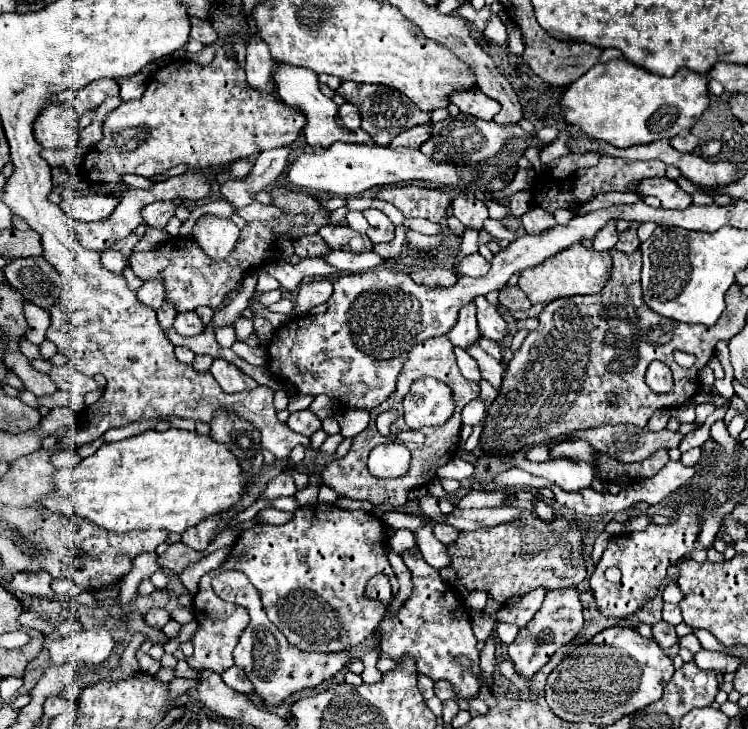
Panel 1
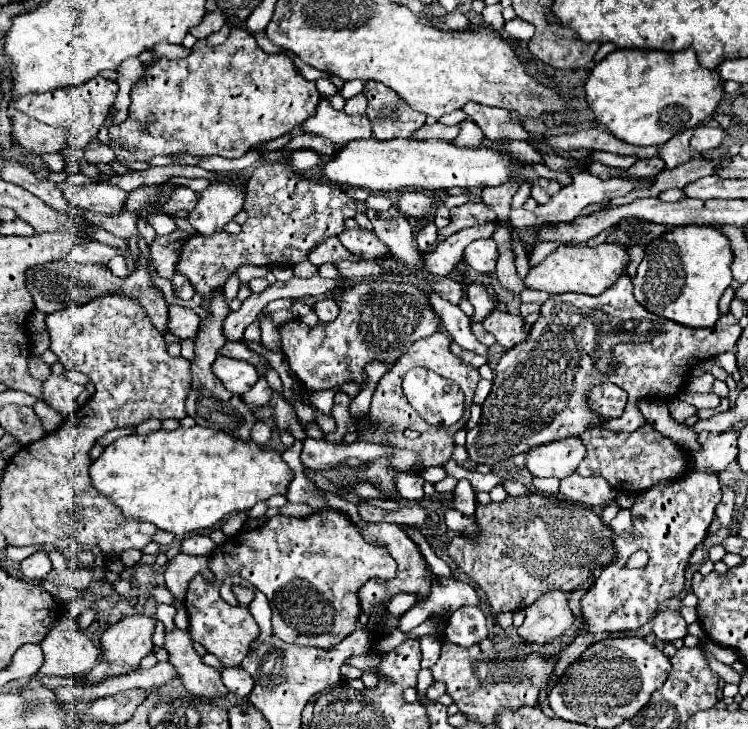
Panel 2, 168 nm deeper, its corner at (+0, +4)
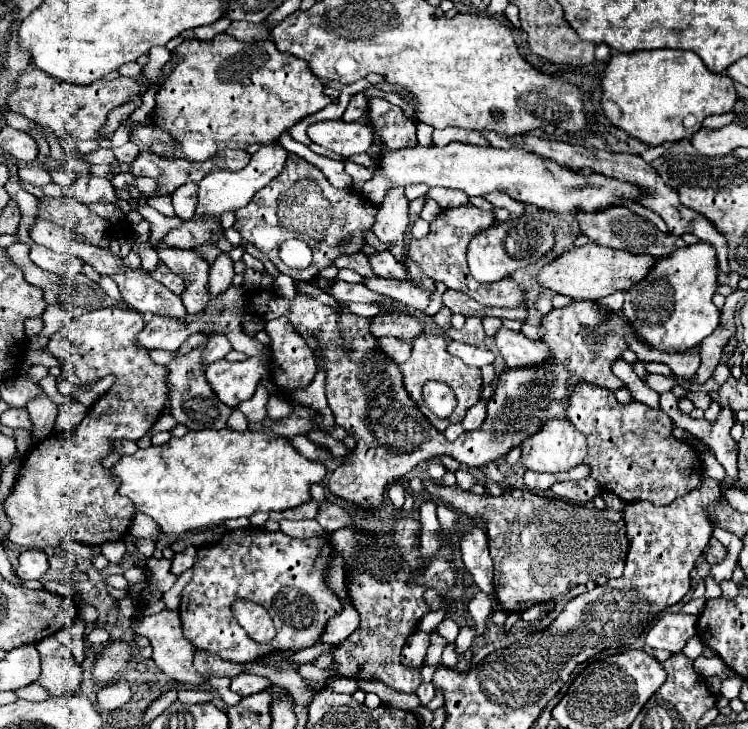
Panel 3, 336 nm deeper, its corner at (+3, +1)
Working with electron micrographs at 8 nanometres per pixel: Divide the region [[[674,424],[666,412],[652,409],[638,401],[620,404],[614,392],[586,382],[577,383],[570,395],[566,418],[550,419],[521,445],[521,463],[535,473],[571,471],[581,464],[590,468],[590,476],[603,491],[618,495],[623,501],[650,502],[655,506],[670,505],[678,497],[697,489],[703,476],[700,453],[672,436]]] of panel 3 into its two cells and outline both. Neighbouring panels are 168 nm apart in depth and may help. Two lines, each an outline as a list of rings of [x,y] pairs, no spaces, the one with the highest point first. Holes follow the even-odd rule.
[[[581,382],[571,392],[566,418],[587,441],[583,464],[590,468],[590,476],[601,490],[615,493],[627,503],[645,501],[665,506],[699,488],[701,455],[688,443],[674,439],[674,424],[666,412],[634,400],[622,405],[614,392]]]
[[[568,418],[547,420],[538,432],[522,443],[521,447],[521,463],[526,470],[535,471],[535,473],[571,471],[583,464],[588,450],[585,437],[577,431]]]

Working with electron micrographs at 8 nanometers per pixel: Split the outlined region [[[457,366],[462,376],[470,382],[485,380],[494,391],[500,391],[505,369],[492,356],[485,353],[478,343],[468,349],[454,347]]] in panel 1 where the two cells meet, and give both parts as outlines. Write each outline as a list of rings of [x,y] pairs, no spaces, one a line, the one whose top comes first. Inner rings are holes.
[[[474,343],[471,347],[466,349],[466,351],[477,361],[482,380],[491,384],[494,391],[500,391],[503,377],[505,375],[503,365],[497,360],[494,360],[492,356],[485,353],[478,343]]]
[[[454,347],[454,354],[462,376],[470,382],[479,383],[482,376],[475,358],[472,358],[466,349],[459,347]]]

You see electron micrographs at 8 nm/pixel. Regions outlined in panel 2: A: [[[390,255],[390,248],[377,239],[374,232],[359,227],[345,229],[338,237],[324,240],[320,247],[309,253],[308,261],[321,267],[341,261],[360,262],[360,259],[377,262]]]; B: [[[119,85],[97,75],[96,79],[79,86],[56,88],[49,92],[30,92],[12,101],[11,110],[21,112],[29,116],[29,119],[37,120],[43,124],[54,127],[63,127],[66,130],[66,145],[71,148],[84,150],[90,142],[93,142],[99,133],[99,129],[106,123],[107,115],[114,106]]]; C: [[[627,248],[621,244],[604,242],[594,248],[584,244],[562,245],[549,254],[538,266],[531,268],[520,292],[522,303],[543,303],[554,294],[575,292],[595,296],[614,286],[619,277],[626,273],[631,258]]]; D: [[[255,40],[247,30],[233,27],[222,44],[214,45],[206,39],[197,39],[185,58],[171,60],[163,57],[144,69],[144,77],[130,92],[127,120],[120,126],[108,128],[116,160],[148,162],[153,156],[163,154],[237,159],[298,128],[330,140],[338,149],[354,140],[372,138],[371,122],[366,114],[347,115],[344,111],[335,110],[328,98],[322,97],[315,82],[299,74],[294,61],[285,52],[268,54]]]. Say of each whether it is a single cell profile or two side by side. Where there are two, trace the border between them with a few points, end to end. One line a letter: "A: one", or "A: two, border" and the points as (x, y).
A: two, border (338, 236), (338, 239), (359, 259)
B: one
C: two, border (524, 287), (541, 289), (552, 294)
D: two, border (321, 96), (313, 114), (299, 127)

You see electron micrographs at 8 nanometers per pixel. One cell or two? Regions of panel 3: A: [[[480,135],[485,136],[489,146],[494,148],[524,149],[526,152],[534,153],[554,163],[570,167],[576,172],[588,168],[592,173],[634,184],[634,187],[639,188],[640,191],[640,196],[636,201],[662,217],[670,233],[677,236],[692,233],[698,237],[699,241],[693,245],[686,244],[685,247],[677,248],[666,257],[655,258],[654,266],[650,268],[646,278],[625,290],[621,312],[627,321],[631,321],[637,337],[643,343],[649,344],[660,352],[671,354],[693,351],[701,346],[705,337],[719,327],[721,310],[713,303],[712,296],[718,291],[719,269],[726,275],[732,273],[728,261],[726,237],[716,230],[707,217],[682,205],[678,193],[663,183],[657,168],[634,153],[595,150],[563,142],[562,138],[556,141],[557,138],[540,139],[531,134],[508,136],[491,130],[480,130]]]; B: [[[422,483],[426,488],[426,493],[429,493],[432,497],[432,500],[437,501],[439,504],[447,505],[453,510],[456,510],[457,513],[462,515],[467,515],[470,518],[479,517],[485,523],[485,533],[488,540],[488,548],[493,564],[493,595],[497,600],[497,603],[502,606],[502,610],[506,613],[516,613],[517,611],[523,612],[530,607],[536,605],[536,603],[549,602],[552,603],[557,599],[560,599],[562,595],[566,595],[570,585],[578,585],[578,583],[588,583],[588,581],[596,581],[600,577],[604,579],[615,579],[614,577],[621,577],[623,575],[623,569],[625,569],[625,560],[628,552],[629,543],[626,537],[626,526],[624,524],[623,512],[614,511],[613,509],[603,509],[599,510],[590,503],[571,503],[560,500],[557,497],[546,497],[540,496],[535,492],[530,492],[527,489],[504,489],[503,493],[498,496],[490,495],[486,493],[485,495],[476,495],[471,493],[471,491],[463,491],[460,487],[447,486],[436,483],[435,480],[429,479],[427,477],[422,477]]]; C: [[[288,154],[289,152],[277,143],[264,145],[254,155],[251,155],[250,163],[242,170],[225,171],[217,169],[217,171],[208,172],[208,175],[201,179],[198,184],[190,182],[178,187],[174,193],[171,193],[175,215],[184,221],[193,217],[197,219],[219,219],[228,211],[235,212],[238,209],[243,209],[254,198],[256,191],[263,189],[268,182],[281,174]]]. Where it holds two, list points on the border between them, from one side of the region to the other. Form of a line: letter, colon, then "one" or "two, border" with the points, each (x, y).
A: two, border (699, 240), (706, 240), (713, 246), (719, 268)
B: one
C: two, border (198, 184), (196, 200), (194, 216)

